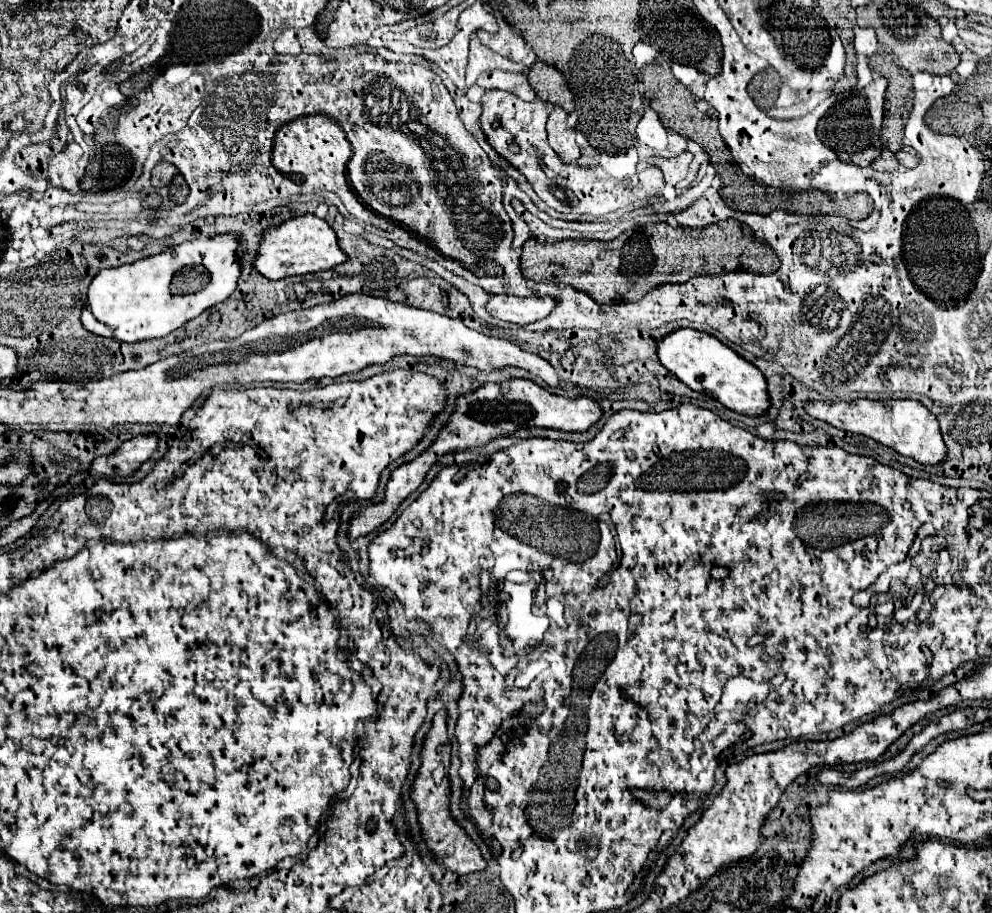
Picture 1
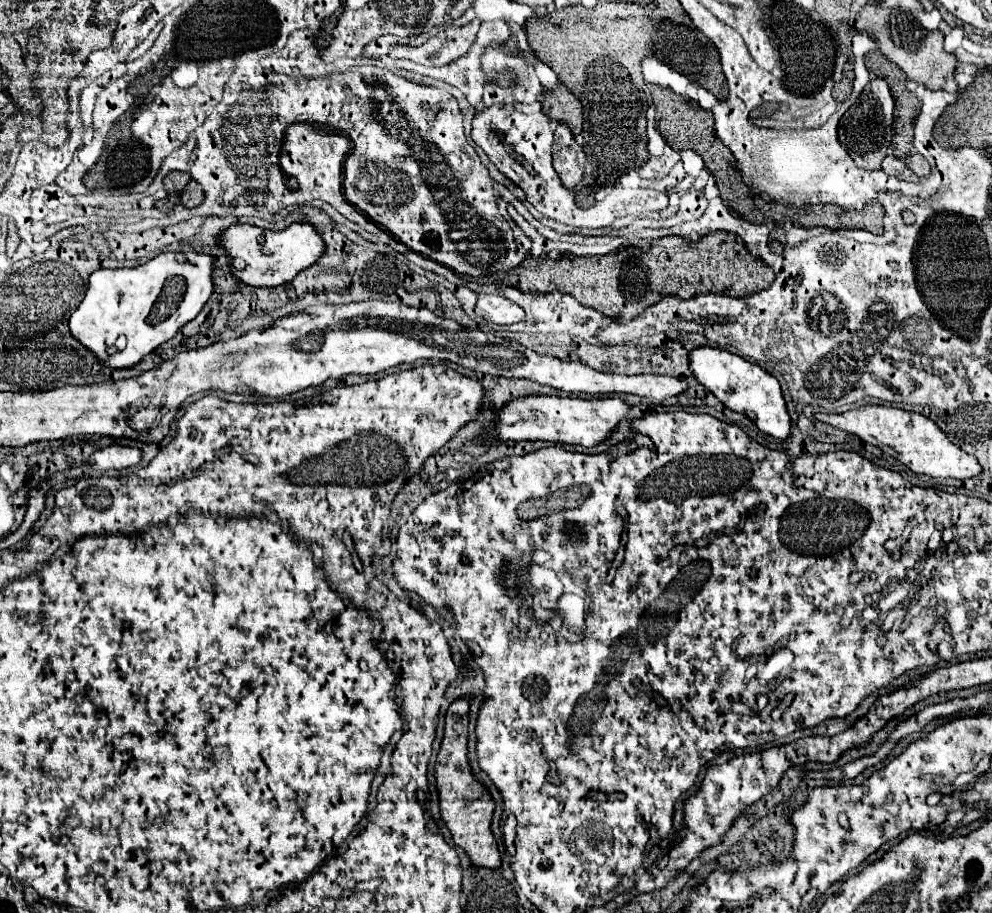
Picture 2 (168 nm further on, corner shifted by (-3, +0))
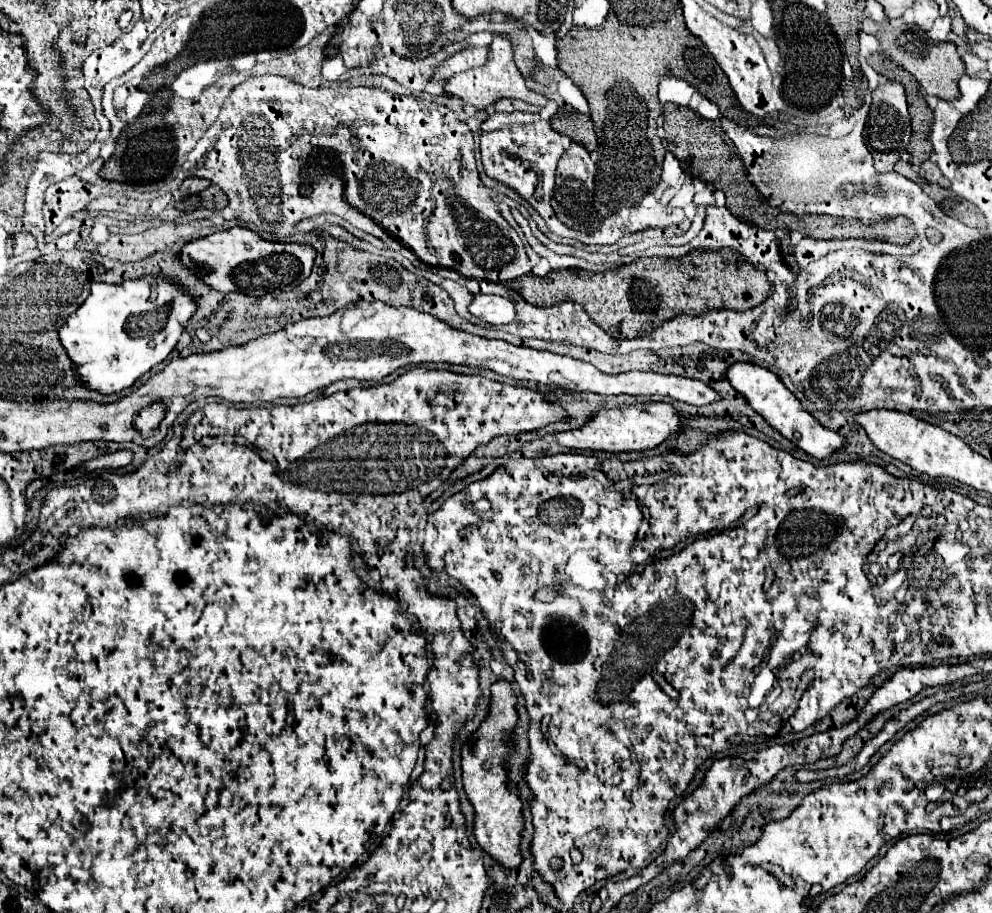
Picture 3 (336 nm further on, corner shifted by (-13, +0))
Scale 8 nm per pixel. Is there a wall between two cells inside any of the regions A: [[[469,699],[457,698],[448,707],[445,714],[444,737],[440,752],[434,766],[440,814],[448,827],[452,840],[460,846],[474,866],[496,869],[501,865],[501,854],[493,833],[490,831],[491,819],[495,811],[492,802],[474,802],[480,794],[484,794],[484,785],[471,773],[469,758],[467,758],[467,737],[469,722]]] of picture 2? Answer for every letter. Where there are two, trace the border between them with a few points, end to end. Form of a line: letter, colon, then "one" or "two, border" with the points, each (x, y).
A: one

